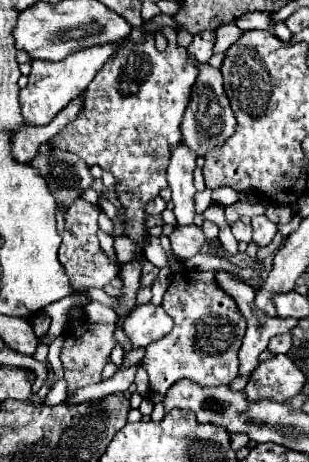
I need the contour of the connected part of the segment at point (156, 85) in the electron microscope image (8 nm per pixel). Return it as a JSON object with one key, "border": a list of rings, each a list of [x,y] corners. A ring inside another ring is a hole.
{"border":[[[162,27],[160,33],[168,41],[164,51],[156,49],[152,31],[144,31],[144,43],[126,41],[90,83],[78,117],[46,141],[52,149],[78,155],[86,165],[98,165],[104,171],[110,171],[116,179],[114,191],[126,217],[124,235],[136,245],[134,259],[120,265],[118,271],[118,277],[122,279],[122,295],[116,297],[118,307],[114,307],[118,327],[122,327],[124,317],[136,307],[144,245],[148,241],[144,209],[148,201],[168,187],[166,163],[170,161],[170,149],[182,141],[180,123],[190,99],[190,87],[196,79],[196,61],[176,43],[176,31],[172,27]]]}

